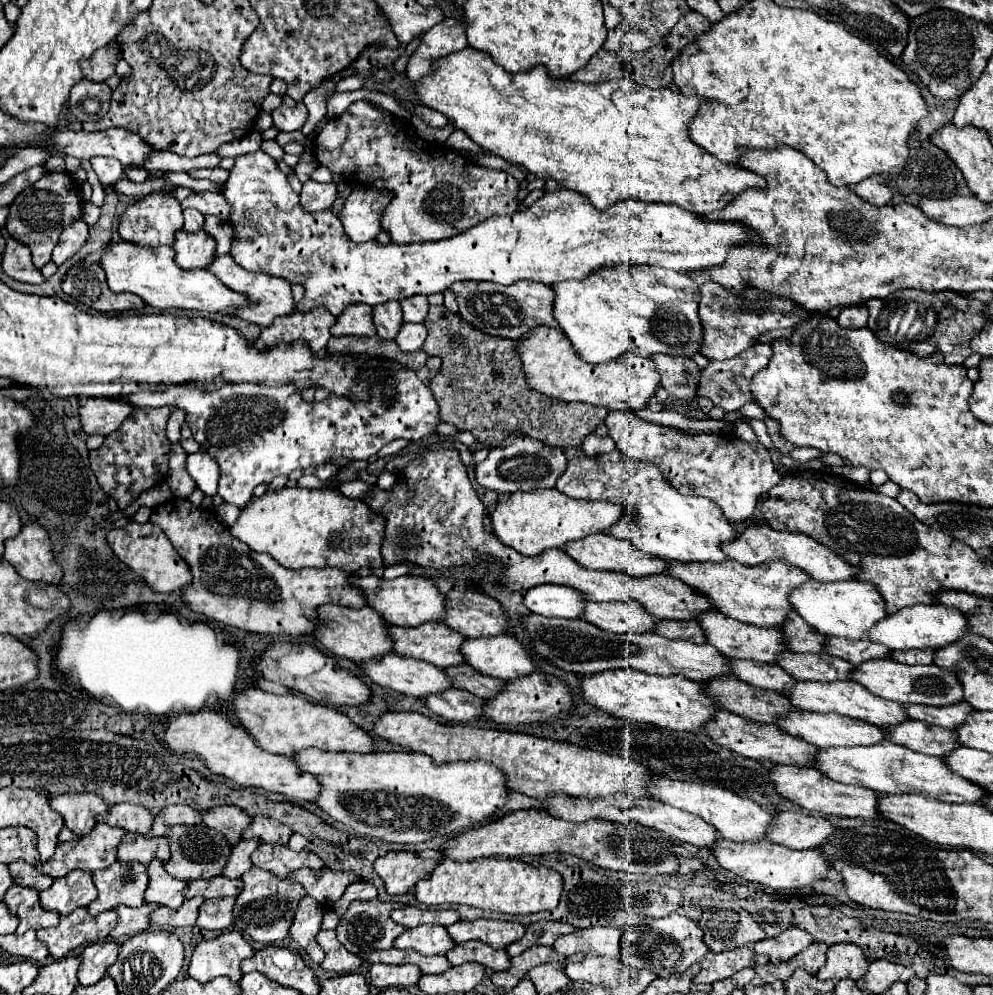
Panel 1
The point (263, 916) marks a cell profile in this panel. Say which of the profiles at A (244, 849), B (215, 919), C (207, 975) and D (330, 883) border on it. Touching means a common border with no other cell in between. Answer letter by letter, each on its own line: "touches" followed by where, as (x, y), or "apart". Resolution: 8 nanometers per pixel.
A: touches (246, 872)
B: touches (232, 912)
C: touches (239, 931)
D: touches (300, 883)

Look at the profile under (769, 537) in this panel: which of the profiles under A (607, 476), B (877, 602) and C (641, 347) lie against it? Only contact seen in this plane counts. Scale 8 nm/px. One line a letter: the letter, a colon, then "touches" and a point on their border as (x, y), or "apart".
A: touches (725, 543)
B: touches (832, 581)
C: apart

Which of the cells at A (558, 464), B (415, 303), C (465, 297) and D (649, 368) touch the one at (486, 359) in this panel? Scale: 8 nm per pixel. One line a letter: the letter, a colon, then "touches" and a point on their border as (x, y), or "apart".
A: touches (528, 437)
B: touches (426, 314)
C: touches (484, 331)
D: touches (549, 395)

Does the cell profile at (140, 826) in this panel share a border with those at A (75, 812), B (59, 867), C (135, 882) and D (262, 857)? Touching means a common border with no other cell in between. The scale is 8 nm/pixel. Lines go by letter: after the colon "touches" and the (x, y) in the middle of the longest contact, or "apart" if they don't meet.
A: touches (103, 813)
B: touches (113, 826)
C: apart
D: apart

